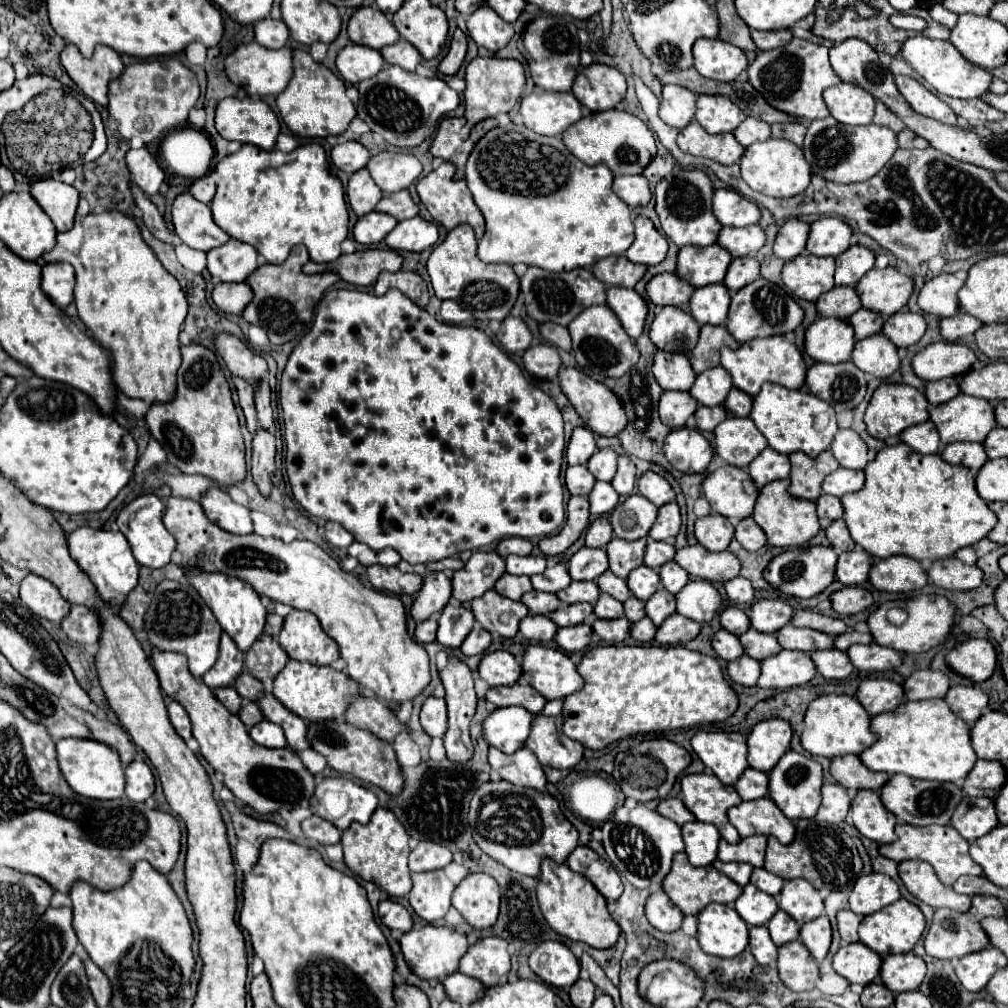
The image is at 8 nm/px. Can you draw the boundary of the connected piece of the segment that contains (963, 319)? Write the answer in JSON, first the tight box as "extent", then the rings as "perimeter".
{"extent":[940,311,982,341],"perimeter":[[[960,311],[954,317],[946,317],[940,321],[940,333],[946,341],[958,341],[960,337],[974,333],[980,325],[982,325],[982,321]]]}

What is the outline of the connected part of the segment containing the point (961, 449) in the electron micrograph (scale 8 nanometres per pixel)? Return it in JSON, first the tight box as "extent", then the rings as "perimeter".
{"extent":[940,443,986,471],"perimeter":[[[952,443],[946,445],[940,457],[952,465],[964,465],[970,471],[978,471],[986,463],[986,451],[982,443]]]}

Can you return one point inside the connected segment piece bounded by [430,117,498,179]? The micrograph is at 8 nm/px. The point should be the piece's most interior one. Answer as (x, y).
(447, 145)

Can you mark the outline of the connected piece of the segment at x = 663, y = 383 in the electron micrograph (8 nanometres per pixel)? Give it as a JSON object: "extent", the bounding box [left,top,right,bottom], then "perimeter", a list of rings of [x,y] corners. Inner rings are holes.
{"extent":[652,351,696,391],"perimeter":[[[658,351],[654,355],[652,373],[664,391],[688,391],[696,379],[696,373],[684,353]]]}

